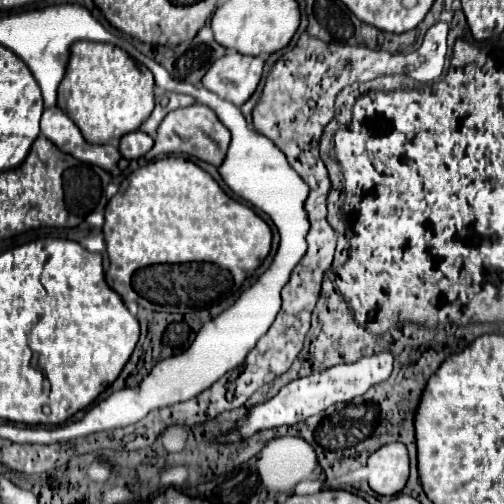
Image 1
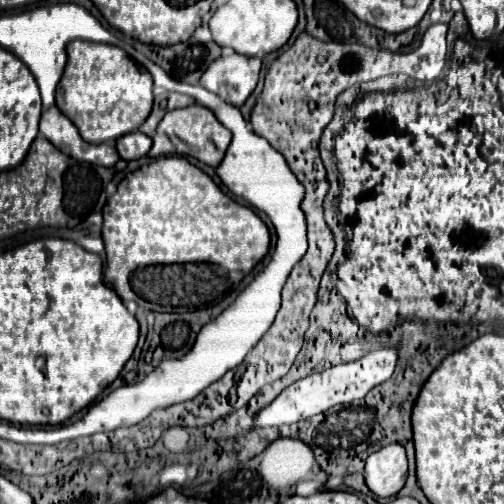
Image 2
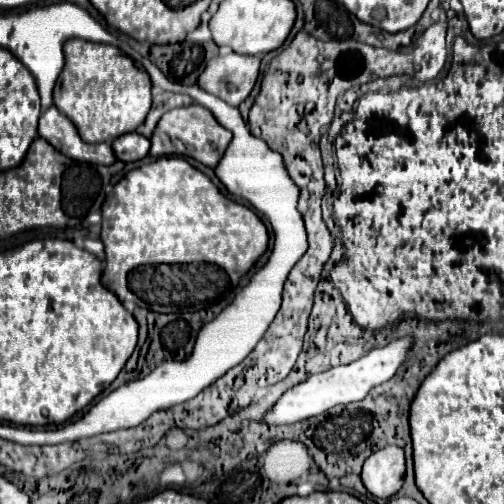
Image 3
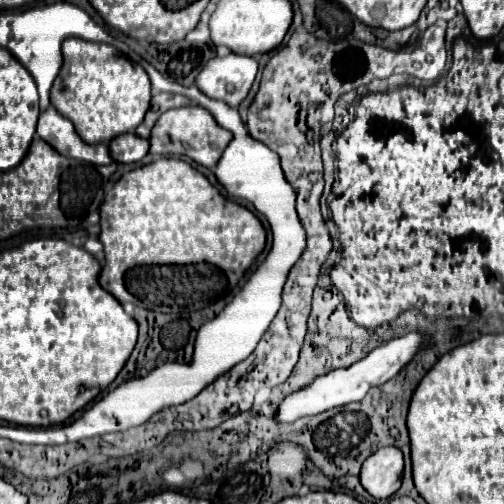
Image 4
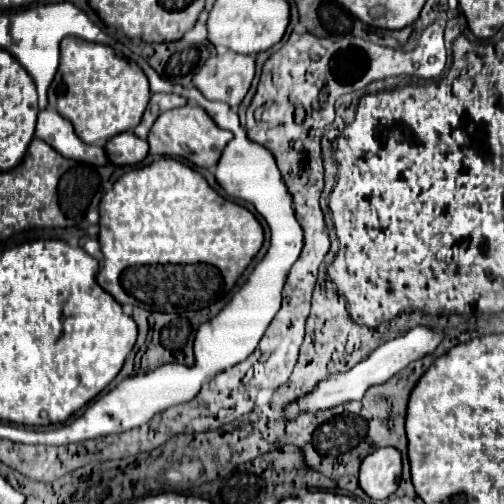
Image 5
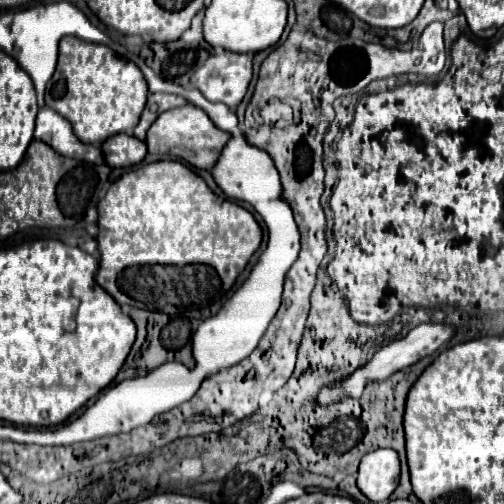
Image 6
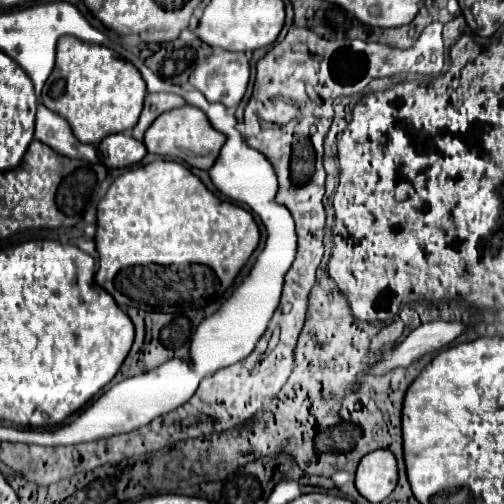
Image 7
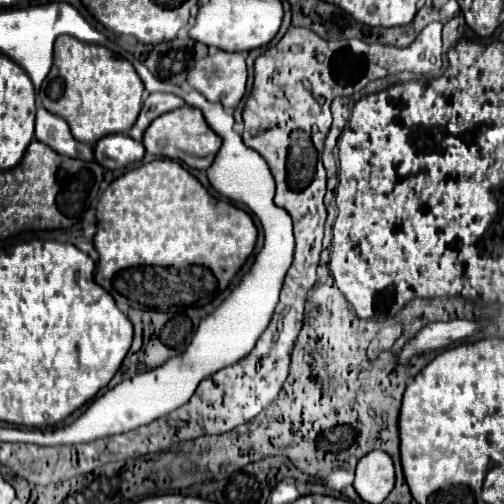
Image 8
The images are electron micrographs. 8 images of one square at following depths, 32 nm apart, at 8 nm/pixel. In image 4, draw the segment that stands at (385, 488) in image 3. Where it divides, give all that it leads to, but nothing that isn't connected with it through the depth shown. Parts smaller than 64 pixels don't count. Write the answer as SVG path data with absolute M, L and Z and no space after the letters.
M386 446L364 460L360 482L370 496L386 500L400 488L402 472L404 472L402 450L396 446Z

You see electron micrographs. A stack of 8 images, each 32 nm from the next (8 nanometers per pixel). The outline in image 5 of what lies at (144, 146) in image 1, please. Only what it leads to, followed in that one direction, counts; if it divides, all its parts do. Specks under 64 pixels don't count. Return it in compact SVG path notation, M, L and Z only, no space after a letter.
M118 134L108 140L106 154L112 164L136 164L148 154L148 142L136 134Z

